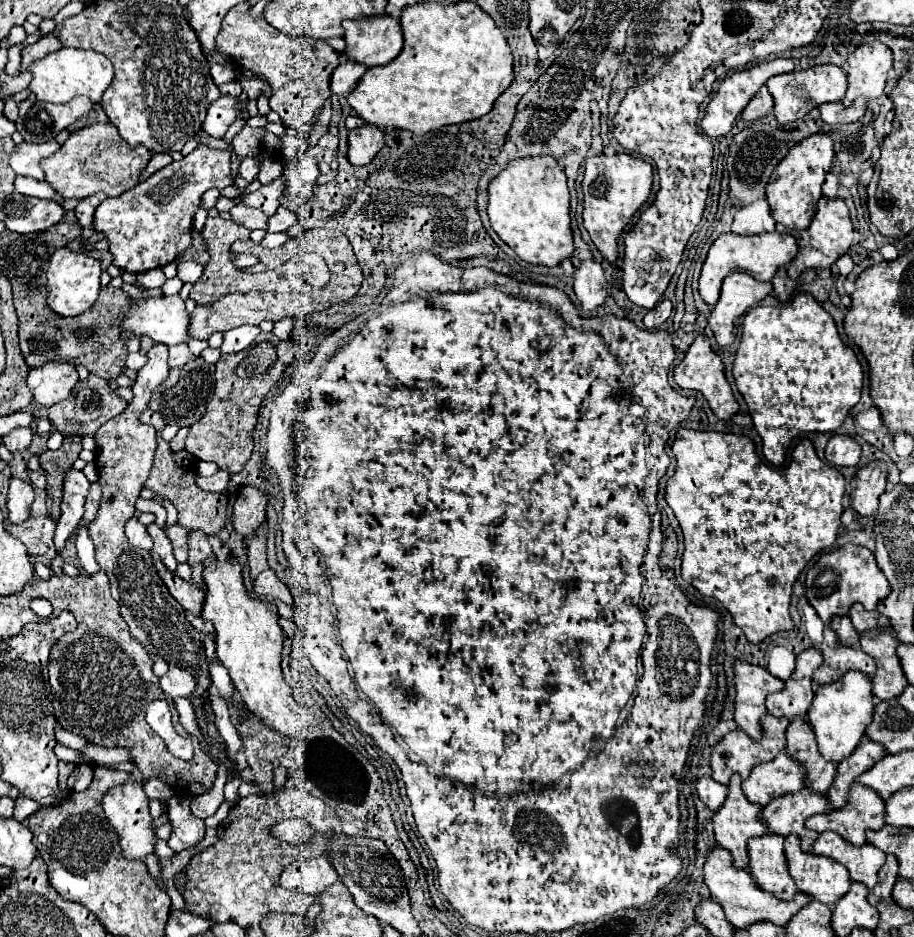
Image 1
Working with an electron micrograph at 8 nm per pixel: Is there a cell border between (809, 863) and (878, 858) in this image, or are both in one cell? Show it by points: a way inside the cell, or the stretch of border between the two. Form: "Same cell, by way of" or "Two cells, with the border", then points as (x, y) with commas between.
Two cells, with the border (811, 853), (833, 859), (835, 862), (845, 866), (849, 871), (852, 881)

